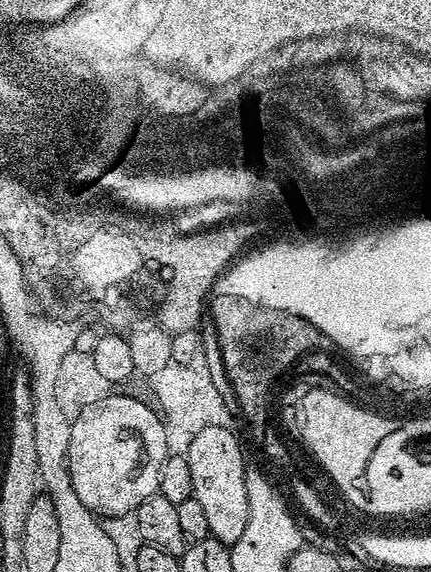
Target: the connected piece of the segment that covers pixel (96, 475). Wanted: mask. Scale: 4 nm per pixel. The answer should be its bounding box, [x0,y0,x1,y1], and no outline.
[69,392,171,519]

